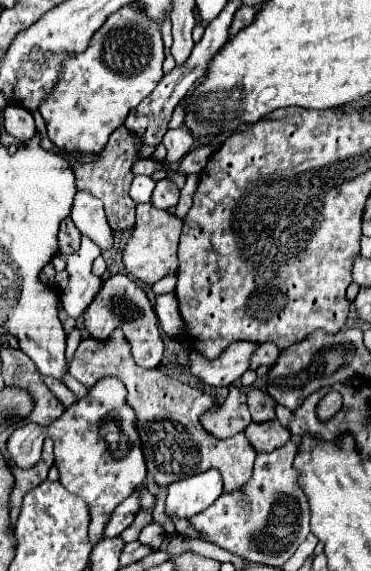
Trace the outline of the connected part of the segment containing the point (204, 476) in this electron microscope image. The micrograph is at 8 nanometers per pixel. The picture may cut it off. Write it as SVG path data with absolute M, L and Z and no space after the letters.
M216 469L186 477L168 485L166 515L170 519L192 519L222 495L222 477Z

